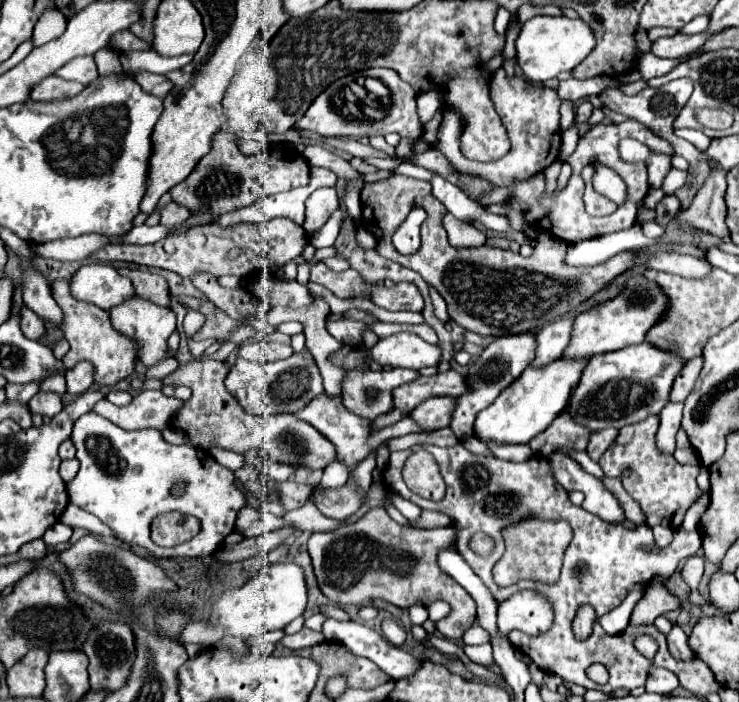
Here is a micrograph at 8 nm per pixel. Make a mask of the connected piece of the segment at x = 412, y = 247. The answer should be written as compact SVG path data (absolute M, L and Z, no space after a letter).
M413 208L409 216L403 220L403 224L393 234L393 246L399 254L415 254L419 250L421 238L419 238L419 226L427 218L427 214L421 208Z

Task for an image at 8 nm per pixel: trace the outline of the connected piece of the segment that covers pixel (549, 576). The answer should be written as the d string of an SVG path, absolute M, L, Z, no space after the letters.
M532 515L517 524L503 528L503 534L507 548L493 568L493 576L499 586L511 586L519 580L535 580L545 584L555 584L555 580L559 580L563 566L563 552L573 537L572 528L565 520L541 521Z

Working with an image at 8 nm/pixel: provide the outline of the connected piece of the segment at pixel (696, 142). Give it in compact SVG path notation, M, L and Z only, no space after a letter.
M675 130L675 136L691 142L693 146L697 146L697 150L705 152L705 148L711 144L711 140L701 132L701 130Z

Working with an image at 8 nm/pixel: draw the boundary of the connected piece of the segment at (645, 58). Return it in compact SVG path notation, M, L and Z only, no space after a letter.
M699 52L699 54L687 55L675 59L661 59L651 53L644 53L639 60L638 69L640 70L643 79L648 81L653 77L667 74L680 63L689 61L696 56L701 56L701 52Z

